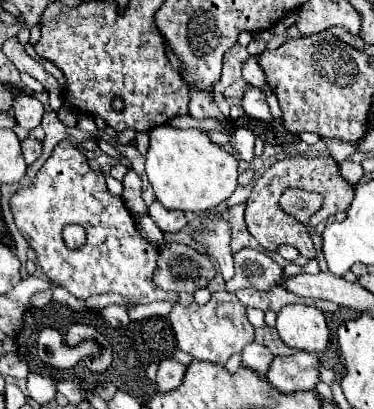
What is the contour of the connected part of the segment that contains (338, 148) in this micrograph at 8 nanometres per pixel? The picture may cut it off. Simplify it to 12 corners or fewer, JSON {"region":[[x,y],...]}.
{"region":[[328,139],[332,157],[338,163],[354,153],[356,143]]}

